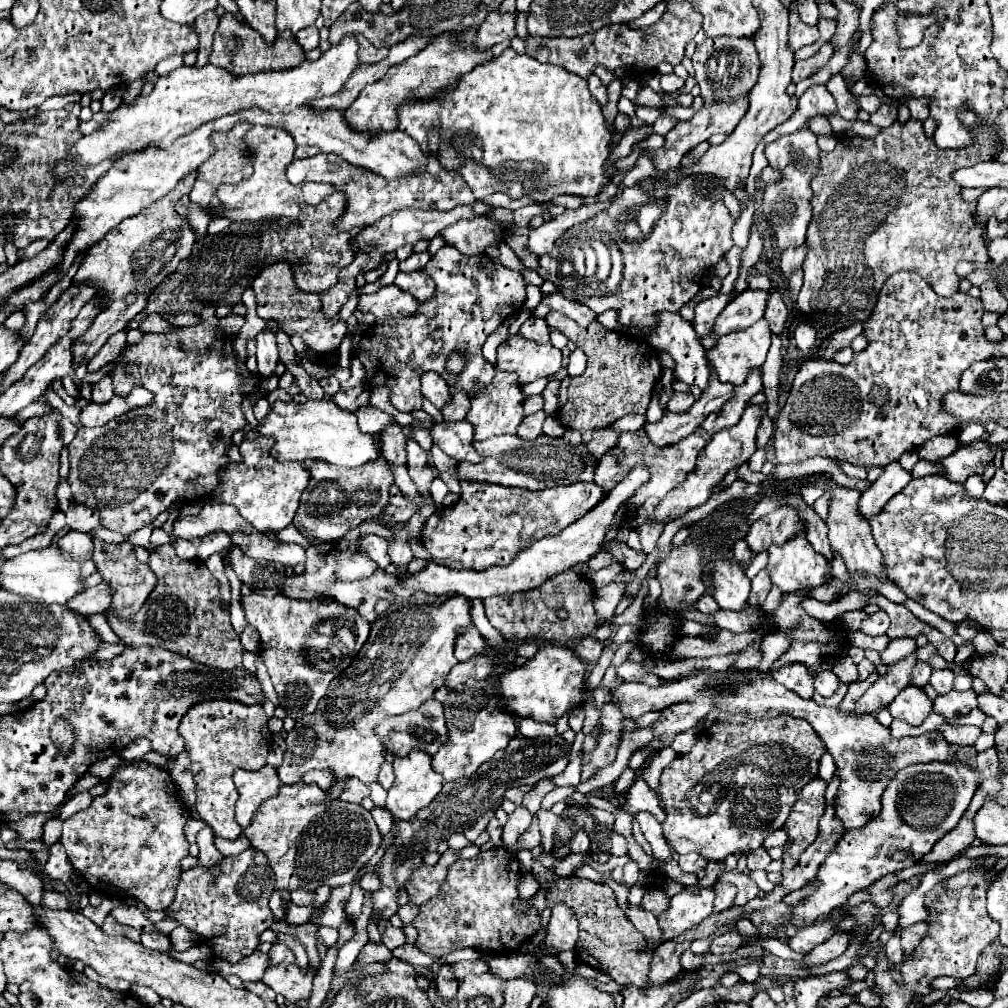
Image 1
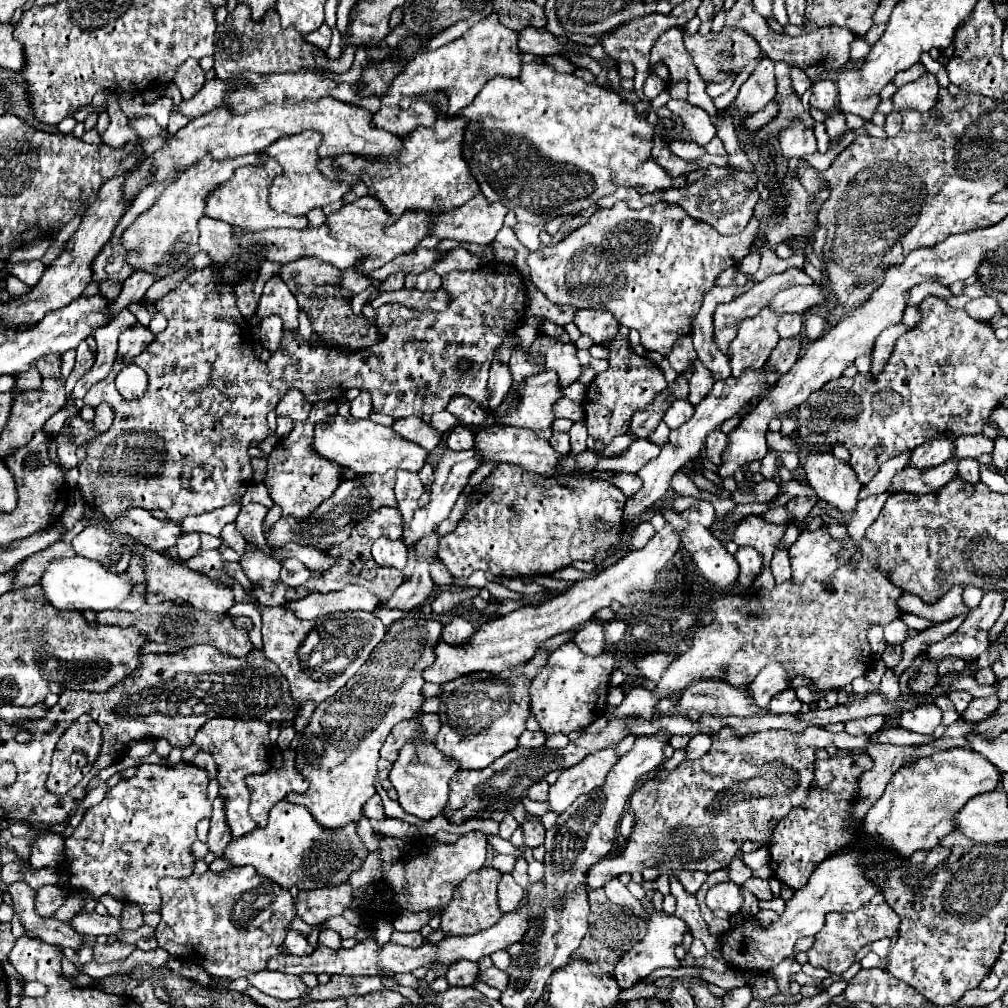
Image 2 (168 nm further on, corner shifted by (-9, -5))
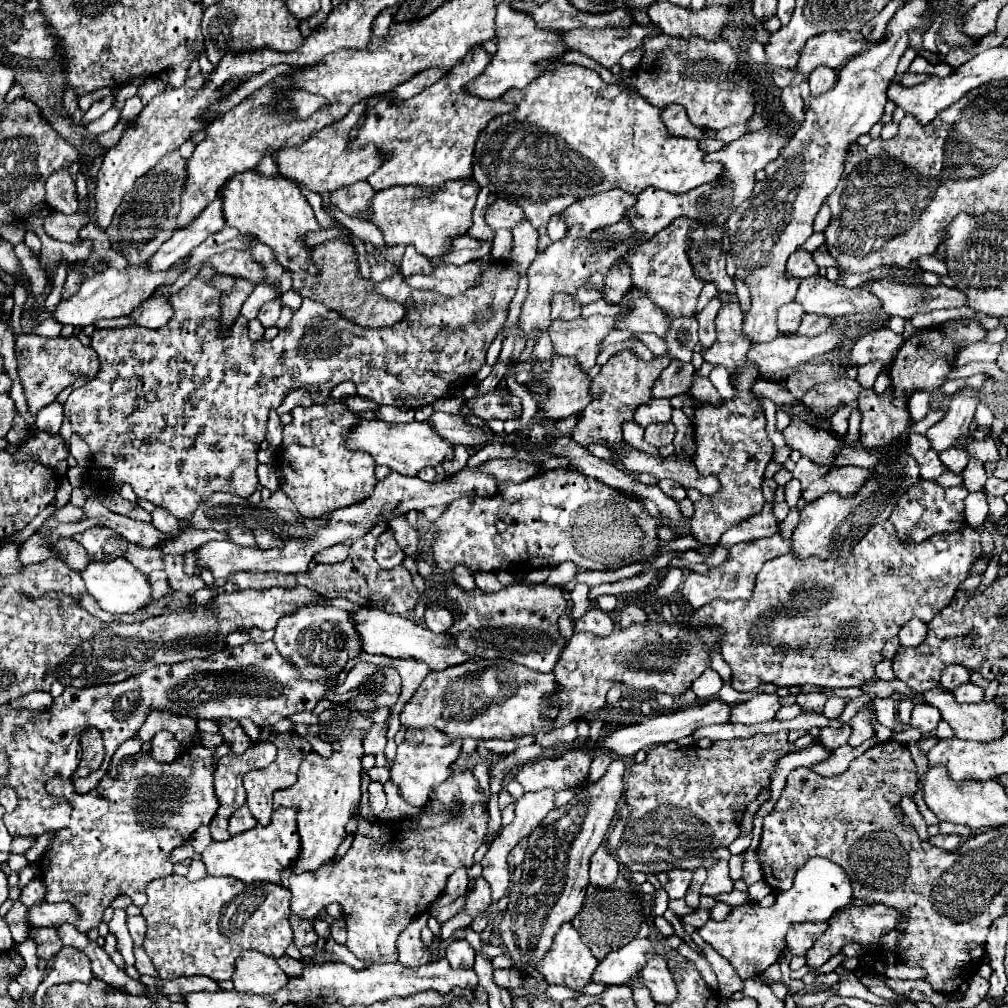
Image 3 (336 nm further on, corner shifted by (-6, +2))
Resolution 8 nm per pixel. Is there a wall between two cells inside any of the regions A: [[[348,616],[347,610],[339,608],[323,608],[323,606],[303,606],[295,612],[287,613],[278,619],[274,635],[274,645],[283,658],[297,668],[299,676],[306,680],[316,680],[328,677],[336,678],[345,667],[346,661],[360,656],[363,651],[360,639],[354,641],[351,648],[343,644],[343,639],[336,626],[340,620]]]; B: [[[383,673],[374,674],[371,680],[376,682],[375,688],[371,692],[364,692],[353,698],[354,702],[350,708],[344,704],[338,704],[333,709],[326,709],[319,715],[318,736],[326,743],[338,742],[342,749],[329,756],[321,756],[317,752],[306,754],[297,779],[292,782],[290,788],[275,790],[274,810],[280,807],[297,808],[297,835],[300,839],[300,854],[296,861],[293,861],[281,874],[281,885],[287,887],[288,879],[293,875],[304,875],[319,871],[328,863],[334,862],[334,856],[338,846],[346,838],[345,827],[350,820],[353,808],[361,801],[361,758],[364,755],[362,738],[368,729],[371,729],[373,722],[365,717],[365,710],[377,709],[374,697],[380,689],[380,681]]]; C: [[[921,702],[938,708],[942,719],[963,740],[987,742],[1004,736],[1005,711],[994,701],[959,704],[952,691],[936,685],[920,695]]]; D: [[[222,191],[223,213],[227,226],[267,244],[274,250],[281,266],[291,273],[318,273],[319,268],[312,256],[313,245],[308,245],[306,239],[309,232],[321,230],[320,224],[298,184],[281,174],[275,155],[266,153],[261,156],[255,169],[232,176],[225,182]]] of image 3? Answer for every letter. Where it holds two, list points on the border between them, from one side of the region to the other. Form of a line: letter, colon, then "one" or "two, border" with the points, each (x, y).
A: one
B: one
C: one
D: two, border (255, 169), (260, 175), (282, 176)

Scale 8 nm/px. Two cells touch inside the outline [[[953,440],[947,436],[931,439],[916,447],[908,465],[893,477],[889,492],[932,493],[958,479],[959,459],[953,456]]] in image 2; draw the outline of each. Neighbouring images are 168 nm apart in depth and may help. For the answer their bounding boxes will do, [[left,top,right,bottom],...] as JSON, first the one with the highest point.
[[907,436,953,473],[888,456,959,494]]

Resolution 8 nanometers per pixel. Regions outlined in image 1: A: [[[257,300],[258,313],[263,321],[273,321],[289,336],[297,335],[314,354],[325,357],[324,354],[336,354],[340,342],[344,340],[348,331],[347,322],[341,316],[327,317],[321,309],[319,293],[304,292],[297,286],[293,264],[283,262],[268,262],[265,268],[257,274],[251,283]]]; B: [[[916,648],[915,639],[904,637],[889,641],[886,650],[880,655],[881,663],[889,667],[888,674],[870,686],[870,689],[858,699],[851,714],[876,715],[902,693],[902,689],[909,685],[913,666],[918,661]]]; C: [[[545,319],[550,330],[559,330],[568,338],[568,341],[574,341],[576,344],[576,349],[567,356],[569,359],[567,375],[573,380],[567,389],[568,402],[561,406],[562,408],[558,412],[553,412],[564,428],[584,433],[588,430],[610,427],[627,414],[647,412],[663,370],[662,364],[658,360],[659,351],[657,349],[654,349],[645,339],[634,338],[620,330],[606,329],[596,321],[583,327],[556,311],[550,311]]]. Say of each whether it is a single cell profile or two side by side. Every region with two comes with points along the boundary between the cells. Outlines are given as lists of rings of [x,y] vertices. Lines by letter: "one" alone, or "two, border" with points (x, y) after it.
A: one
B: two, border (915, 651), (901, 659), (888, 666)
C: two, border (576, 347), (587, 357), (587, 365), (584, 371), (573, 380)

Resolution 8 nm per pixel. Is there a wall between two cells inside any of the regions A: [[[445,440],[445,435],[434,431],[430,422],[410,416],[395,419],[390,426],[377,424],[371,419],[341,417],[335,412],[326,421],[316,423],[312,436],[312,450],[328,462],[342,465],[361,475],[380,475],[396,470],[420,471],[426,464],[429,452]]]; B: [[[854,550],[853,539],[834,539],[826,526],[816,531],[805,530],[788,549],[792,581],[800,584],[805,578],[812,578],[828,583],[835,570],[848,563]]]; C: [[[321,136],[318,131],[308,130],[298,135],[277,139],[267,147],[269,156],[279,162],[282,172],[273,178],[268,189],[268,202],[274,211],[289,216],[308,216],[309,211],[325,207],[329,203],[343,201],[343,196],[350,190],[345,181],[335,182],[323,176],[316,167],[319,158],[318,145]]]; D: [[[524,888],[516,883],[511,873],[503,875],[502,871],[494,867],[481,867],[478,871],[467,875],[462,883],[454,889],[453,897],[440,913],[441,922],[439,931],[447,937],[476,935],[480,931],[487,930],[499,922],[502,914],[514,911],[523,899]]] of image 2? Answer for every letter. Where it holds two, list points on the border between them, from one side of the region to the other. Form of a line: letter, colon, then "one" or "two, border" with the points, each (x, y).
A: two, border (390, 426), (400, 437), (418, 444), (428, 452)
B: one
C: one
D: two, border (503, 875), (497, 886), (497, 900), (501, 914)

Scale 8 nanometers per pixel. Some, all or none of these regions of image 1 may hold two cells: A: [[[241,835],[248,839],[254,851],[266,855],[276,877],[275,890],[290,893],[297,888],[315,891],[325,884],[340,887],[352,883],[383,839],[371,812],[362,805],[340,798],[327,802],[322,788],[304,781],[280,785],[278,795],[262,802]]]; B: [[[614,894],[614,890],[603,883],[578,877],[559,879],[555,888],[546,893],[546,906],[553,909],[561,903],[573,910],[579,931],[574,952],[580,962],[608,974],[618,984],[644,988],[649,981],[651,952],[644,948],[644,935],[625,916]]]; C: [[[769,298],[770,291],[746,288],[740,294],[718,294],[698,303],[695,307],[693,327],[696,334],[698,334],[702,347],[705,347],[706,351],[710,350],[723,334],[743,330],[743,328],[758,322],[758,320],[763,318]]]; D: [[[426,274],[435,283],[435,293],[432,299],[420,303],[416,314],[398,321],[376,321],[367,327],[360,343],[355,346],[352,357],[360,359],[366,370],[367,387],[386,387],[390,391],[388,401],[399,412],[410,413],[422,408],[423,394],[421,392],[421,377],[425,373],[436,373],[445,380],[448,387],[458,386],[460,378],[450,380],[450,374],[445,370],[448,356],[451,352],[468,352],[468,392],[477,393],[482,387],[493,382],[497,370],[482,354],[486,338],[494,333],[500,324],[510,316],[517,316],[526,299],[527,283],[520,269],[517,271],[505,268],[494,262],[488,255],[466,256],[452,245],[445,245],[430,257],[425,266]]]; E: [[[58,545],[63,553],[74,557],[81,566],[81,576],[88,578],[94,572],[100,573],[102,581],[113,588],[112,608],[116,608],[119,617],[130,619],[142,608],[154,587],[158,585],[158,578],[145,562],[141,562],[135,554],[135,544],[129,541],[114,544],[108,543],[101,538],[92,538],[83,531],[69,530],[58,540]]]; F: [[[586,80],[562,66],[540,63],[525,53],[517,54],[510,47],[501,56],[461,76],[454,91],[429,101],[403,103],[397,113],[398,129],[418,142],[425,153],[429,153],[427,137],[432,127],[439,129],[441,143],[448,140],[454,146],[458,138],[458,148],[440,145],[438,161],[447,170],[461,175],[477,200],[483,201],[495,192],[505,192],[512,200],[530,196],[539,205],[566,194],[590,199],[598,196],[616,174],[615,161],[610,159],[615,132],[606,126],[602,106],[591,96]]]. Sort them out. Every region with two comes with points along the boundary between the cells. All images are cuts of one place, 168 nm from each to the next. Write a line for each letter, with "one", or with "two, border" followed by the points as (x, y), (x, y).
A: one
B: one
C: two, border (737, 295), (717, 315), (712, 326), (712, 332), (699, 337)
D: one
E: two, border (93, 538), (92, 559), (97, 571)
F: one

